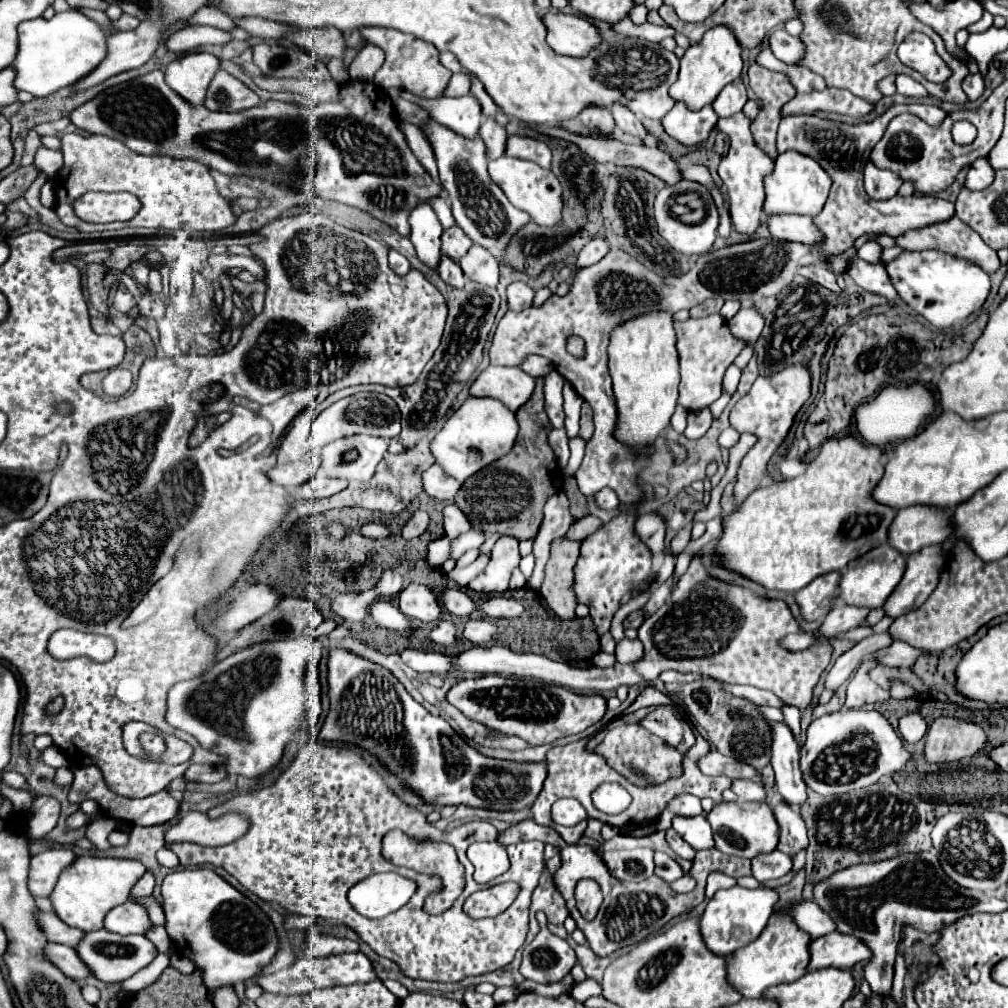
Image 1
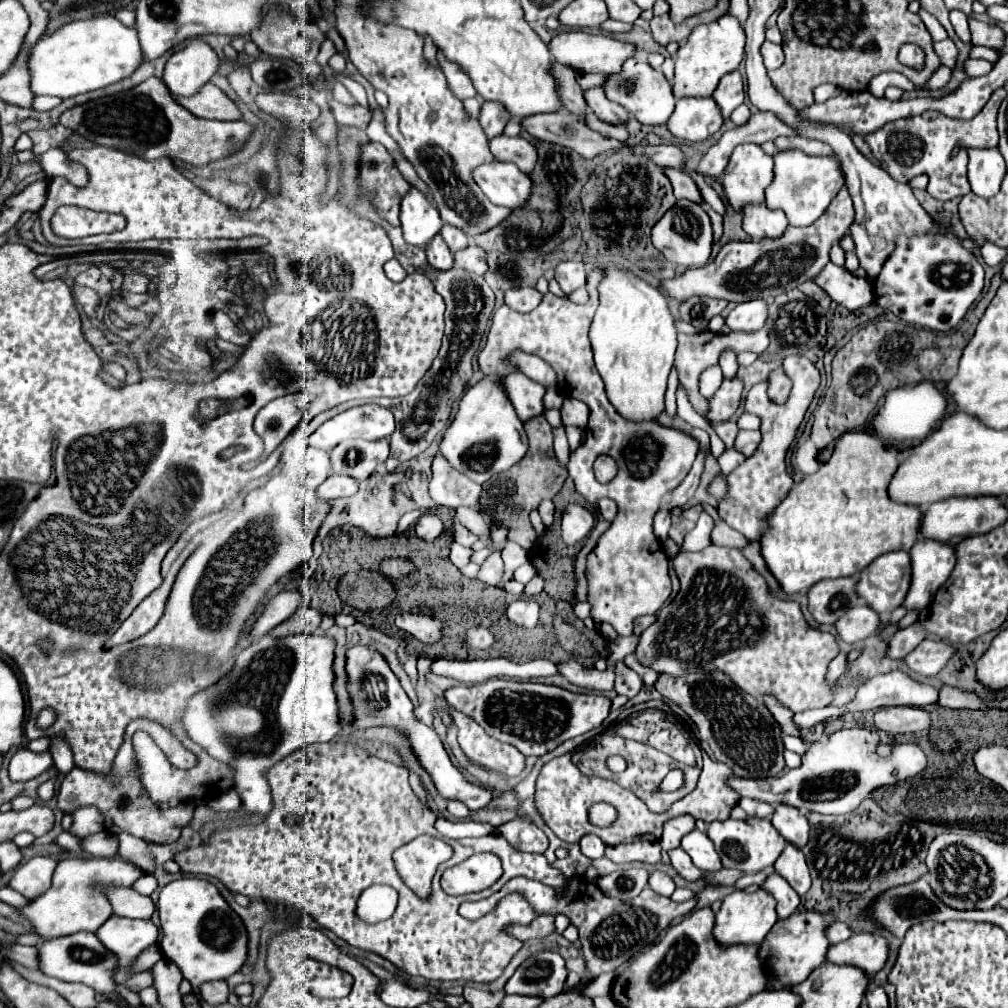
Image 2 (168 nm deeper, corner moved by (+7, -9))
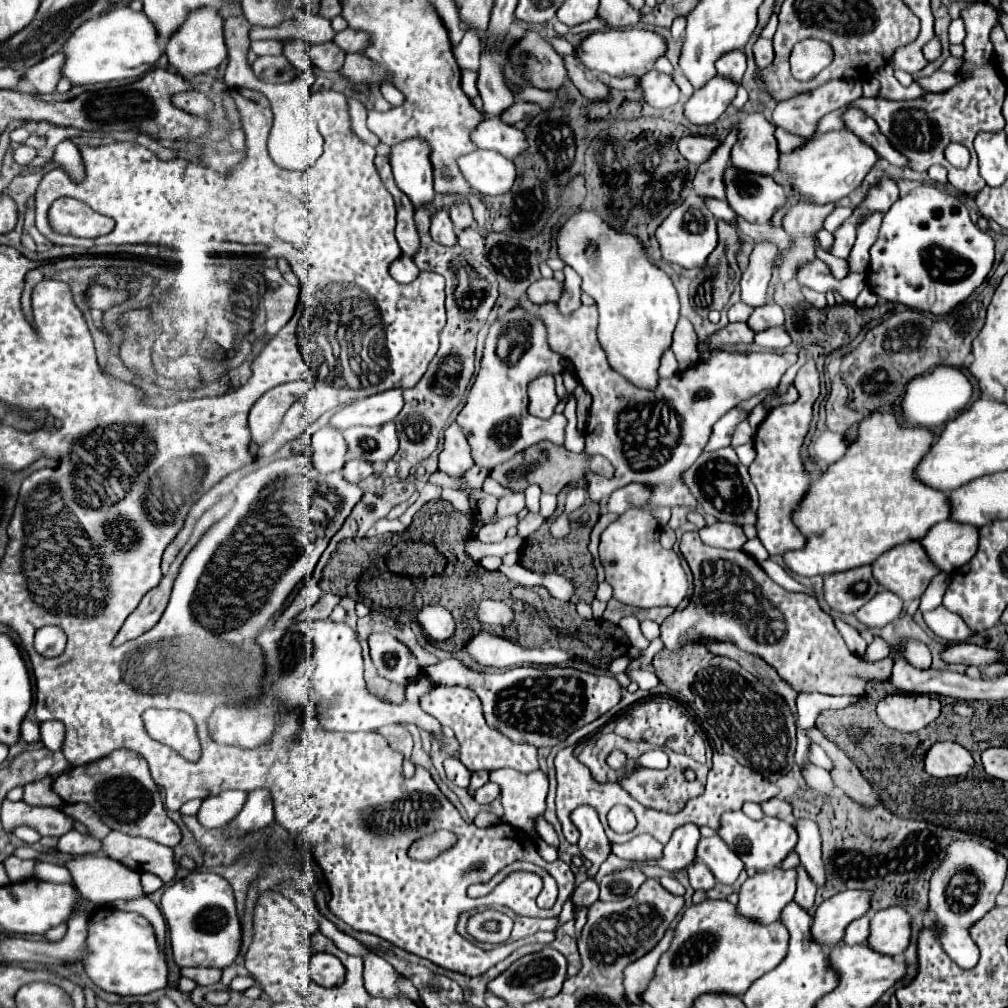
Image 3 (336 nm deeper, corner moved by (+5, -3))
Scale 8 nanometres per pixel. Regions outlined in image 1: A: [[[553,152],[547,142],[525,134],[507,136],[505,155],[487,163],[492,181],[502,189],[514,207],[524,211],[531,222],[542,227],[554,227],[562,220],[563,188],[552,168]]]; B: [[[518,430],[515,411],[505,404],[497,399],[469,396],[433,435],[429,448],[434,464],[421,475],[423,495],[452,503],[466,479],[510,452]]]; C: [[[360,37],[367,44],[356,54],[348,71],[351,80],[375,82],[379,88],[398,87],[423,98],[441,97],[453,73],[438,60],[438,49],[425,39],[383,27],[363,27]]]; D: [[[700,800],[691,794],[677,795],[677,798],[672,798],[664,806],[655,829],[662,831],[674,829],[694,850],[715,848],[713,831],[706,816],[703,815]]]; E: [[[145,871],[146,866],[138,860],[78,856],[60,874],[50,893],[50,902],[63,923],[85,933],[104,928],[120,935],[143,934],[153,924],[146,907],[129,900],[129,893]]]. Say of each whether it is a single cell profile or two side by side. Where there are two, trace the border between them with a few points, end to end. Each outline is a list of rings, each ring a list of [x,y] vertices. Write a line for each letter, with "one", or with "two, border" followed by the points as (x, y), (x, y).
A: two, border (505, 154), (533, 160), (540, 166), (550, 169)
B: two, border (434, 464), (436, 463), (449, 476), (461, 483)
C: two, border (367, 43), (372, 42), (384, 52), (383, 63), (372, 77), (373, 81)
D: two, border (702, 814), (693, 816), (676, 815), (670, 822), (671, 827)
E: two, border (128, 900), (114, 906), (104, 916), (102, 921), (104, 927)

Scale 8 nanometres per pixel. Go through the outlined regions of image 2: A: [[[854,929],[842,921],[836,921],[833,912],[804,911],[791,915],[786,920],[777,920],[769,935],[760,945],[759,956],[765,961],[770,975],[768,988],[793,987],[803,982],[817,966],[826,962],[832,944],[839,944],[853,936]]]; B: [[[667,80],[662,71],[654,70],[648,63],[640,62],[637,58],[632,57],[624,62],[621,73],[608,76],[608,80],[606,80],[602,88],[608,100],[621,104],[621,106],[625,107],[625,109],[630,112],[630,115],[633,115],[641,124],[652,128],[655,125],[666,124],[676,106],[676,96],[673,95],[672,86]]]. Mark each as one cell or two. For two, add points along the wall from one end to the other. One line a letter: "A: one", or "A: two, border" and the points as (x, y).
A: two, border (836, 921), (831, 923), (825, 931), (826, 937), (831, 944)
B: one

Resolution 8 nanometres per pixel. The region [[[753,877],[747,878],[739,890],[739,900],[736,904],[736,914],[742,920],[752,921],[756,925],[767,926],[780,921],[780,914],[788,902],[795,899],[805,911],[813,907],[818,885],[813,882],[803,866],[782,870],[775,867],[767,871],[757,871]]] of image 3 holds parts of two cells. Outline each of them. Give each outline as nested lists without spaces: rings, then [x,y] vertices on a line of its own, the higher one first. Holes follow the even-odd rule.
[[[803,866],[794,867],[796,873],[795,902],[801,905],[805,911],[810,912],[813,907],[818,885],[813,882]]]
[[[781,867],[756,873],[742,884],[735,912],[742,920],[756,925],[772,925],[780,921],[781,911],[794,900],[796,873]]]

